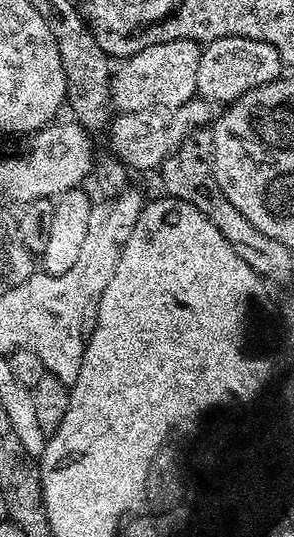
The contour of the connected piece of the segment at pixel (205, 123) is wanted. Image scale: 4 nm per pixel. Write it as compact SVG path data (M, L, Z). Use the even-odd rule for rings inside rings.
M192 96L187 102L179 106L166 109L148 108L138 112L121 112L114 115L107 135L111 143L111 151L125 163L126 168L160 169L162 162L169 157L184 140L189 137L196 128L209 128L217 123L223 106L214 100L208 100L202 96Z

